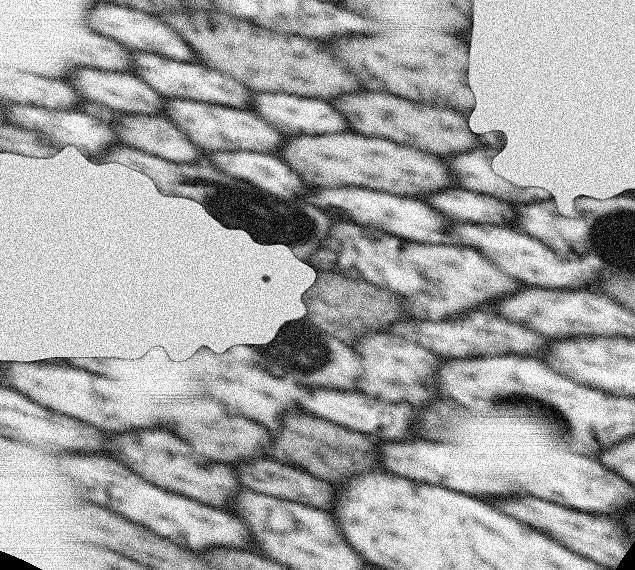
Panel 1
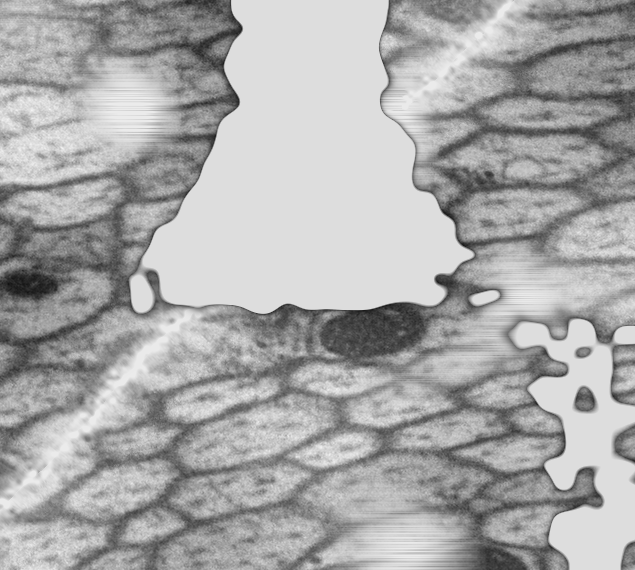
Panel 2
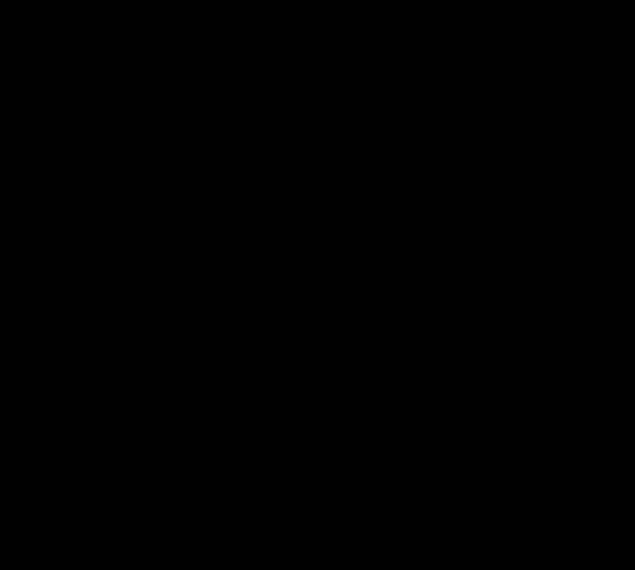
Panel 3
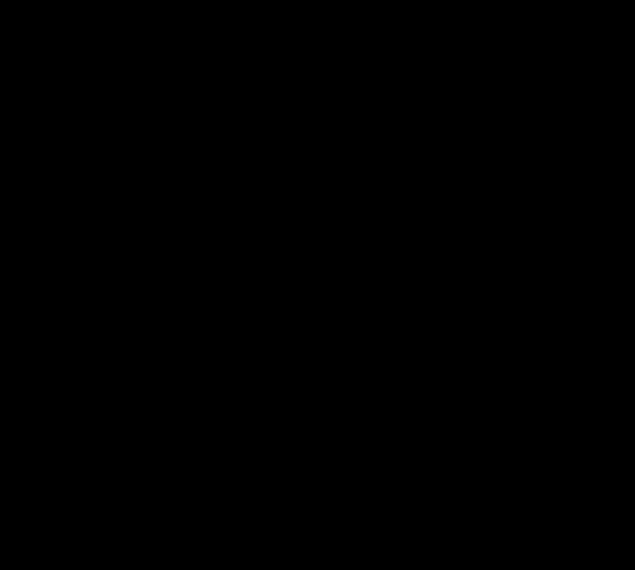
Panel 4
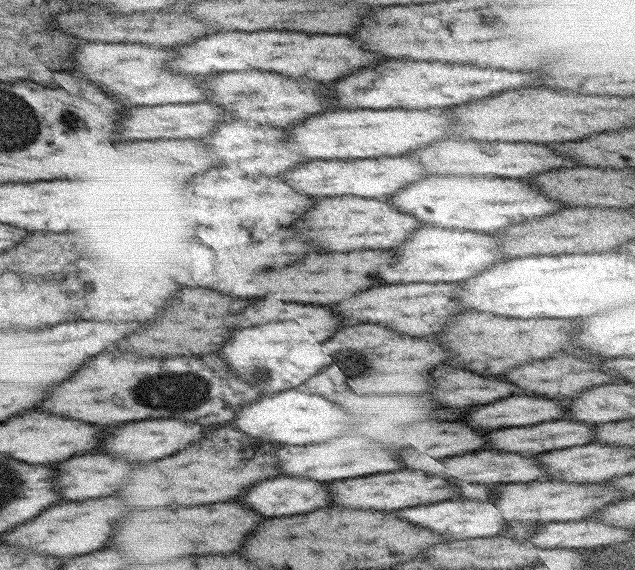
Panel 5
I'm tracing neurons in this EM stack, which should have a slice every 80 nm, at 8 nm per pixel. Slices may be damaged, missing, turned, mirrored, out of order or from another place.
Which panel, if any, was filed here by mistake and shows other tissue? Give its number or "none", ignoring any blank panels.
none

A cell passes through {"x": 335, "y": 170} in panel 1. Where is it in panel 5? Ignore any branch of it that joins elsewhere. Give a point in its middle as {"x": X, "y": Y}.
{"x": 223, "y": 465}

